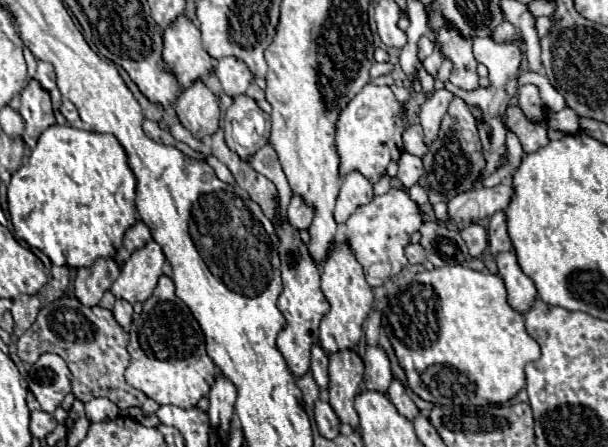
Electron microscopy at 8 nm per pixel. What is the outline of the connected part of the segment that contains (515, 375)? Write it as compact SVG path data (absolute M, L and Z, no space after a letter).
M441 266L441 268L433 268L433 270L425 270L421 274L415 274L415 278L409 284L403 284L397 288L397 292L393 296L389 296L389 308L383 316L385 320L385 334L397 354L397 360L401 364L401 368L405 370L407 376L407 384L409 388L423 400L433 402L433 404L459 404L459 406L487 406L487 404L501 404L511 400L521 388L525 388L525 364L531 360L537 360L541 356L539 344L527 334L525 330L525 318L515 312L509 304L507 304L507 292L503 286L503 280L497 274L483 274L465 266Z

